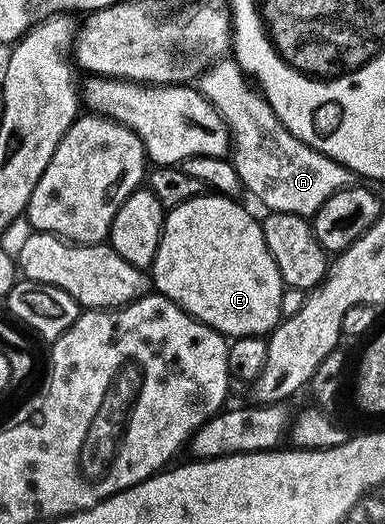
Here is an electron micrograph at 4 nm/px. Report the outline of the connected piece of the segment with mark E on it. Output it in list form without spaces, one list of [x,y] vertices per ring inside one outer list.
[[[201,195],[171,208],[162,222],[162,238],[154,256],[152,285],[163,297],[172,299],[197,321],[211,325],[227,338],[260,337],[269,334],[283,320],[282,276],[264,243],[262,222],[233,197]]]

